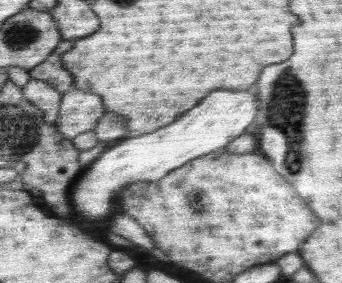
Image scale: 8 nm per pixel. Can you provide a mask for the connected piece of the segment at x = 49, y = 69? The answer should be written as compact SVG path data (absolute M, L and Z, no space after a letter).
M61 40L55 50L40 65L29 70L30 78L43 80L49 86L53 86L57 92L64 95L73 88L73 75L61 65L61 56L67 50L71 50L73 44L71 40Z

